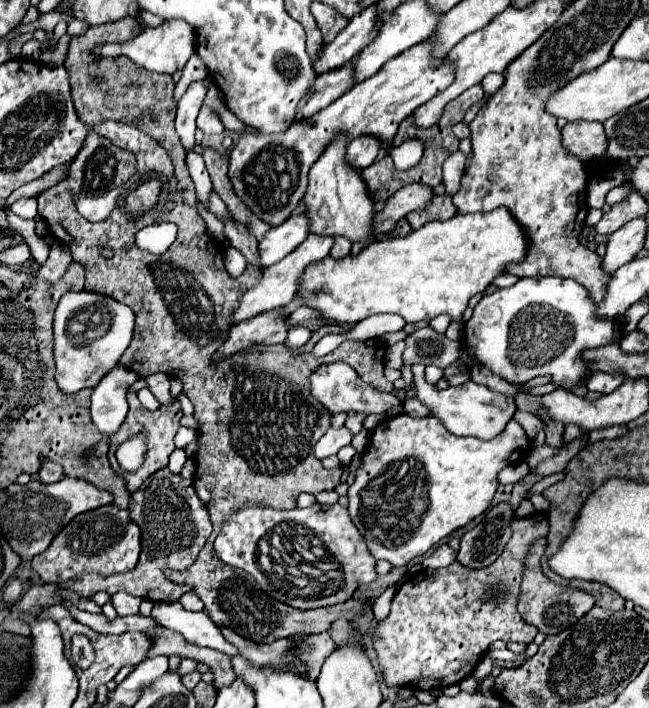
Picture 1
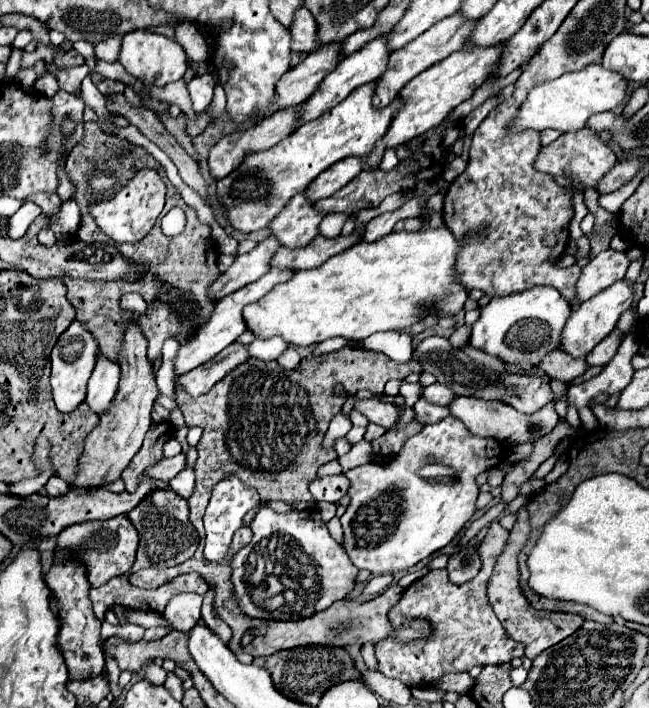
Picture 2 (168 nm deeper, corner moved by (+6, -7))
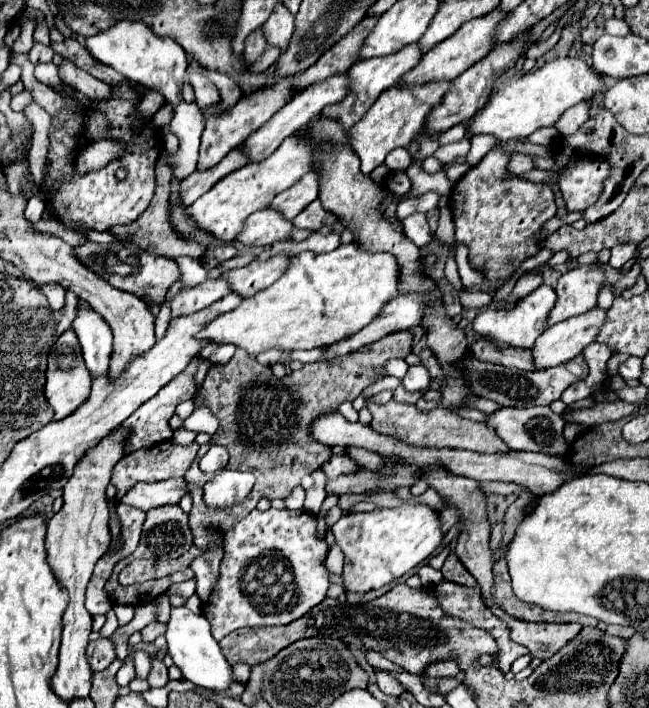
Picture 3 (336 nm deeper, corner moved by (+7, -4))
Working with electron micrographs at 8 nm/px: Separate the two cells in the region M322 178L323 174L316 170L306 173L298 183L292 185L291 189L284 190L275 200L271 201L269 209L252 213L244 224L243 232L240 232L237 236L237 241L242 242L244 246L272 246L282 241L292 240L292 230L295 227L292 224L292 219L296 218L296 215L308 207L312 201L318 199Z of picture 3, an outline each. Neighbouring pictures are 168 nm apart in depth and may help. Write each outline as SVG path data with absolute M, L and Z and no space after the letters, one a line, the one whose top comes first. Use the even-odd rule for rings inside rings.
M314 170L306 173L298 183L292 185L291 189L286 189L271 201L269 208L280 210L284 218L292 221L298 213L308 207L312 201L318 199L323 174Z
M264 209L248 217L243 232L237 236L237 241L242 242L244 246L272 246L282 241L292 240L294 227L292 221L284 218L280 210Z

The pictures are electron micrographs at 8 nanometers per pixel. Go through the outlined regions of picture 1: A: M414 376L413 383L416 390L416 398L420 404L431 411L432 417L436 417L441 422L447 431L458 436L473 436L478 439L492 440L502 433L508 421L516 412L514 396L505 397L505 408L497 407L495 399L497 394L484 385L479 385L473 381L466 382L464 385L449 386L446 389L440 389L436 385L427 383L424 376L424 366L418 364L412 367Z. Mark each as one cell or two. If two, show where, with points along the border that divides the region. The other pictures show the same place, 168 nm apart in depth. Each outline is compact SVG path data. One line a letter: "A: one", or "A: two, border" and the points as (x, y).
A: one

